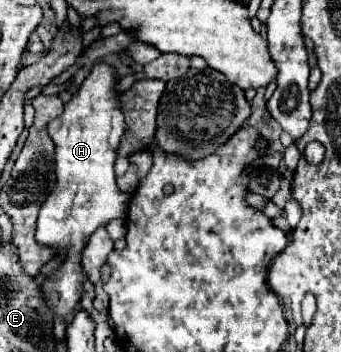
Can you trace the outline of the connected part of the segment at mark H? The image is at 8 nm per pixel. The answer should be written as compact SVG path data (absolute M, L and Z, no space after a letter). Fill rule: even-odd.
M98 63L72 101L64 105L64 113L48 123L48 133L56 143L56 187L40 209L36 239L42 245L56 247L58 253L66 251L60 269L42 283L46 303L50 303L52 311L62 319L72 317L82 297L86 273L80 265L80 255L86 239L90 239L100 225L128 215L130 195L122 193L114 181L116 149L126 131L124 115L118 107L120 95L114 91L116 83L116 71L106 63Z

